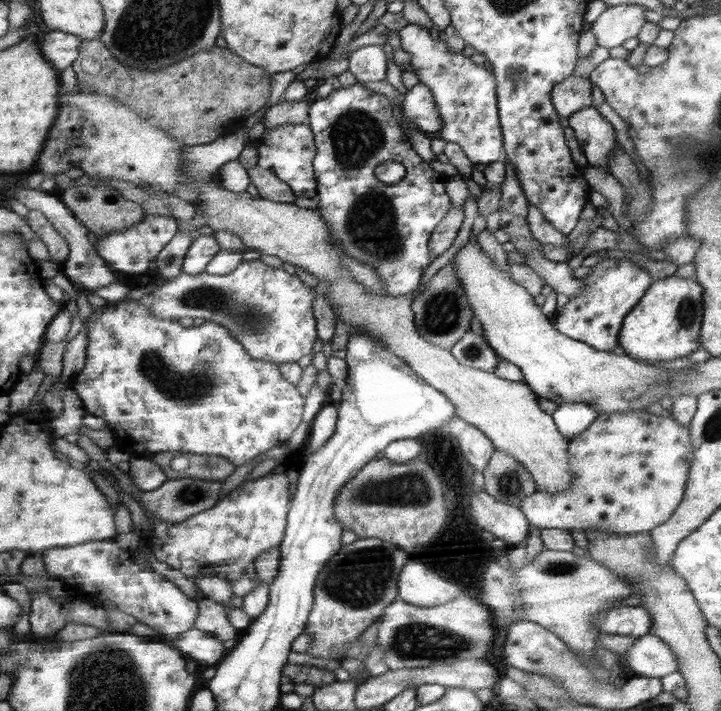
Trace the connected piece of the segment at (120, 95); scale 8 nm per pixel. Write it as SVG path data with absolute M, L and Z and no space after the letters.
M98 38L83 40L79 47L78 58L73 62L77 76L77 86L88 90L90 94L101 94L117 100L119 104L129 106L139 112L142 120L152 120L154 126L167 132L177 142L186 146L210 144L220 137L235 134L244 125L245 120L256 114L272 97L272 75L254 63L246 62L241 55L234 54L227 47L208 47L192 58L183 60L166 70L138 70L124 66Z

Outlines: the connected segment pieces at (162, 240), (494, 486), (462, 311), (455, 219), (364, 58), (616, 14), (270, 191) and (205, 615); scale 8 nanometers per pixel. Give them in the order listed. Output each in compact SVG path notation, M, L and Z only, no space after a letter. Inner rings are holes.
M146 216L139 224L115 230L110 234L105 234L103 238L98 238L96 242L97 253L112 266L114 271L125 274L142 274L152 260L169 244L178 232L178 220L167 216Z
M494 448L494 455L484 469L484 491L496 500L520 509L522 501L536 492L532 475L510 455Z
M455 258L426 283L423 291L413 300L414 324L421 333L421 337L434 346L452 351L454 345L461 340L466 331L470 331L473 317L473 307L469 303L466 290L458 277L455 277Z
M454 207L434 229L432 236L429 238L429 251L431 260L436 260L438 256L444 254L456 240L458 229L464 220L464 209L462 207Z
M362 46L349 55L349 71L364 82L378 82L386 78L387 54L383 46Z
M638 3L611 6L600 13L591 23L597 46L606 48L622 47L630 38L637 38L647 23L645 6Z
M258 165L247 169L250 183L258 189L259 196L272 202L293 203L297 197L289 184L282 182L269 170L264 170Z
M204 596L197 601L200 606L195 627L204 632L210 632L218 640L232 640L242 633L230 623L229 610L224 605L218 604Z

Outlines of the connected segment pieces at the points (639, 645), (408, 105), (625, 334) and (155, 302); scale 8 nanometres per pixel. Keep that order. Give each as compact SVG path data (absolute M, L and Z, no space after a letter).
M645 634L636 639L622 655L627 670L636 677L661 679L678 668L673 650L653 634Z
M423 82L415 84L404 93L405 115L418 125L424 134L435 136L443 128L443 120L440 118L433 92Z
M672 275L657 280L626 316L620 332L619 351L633 359L648 362L668 362L688 357L702 347L701 324L704 314L704 290L697 279Z
M260 259L242 261L230 274L224 276L208 274L186 274L181 272L176 278L159 284L153 292L144 298L149 312L160 318L204 318L208 322L215 322L226 327L238 342L255 359L268 362L286 364L298 362L300 358L308 356L312 352L312 346L316 342L317 320L314 312L314 302L317 294L314 289L302 282L300 277L292 276L282 267L274 268L262 263Z

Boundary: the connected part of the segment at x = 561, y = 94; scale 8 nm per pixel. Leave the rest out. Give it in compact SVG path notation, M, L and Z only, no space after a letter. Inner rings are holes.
M570 75L565 81L559 82L552 92L553 105L562 118L592 107L593 83L588 78Z

